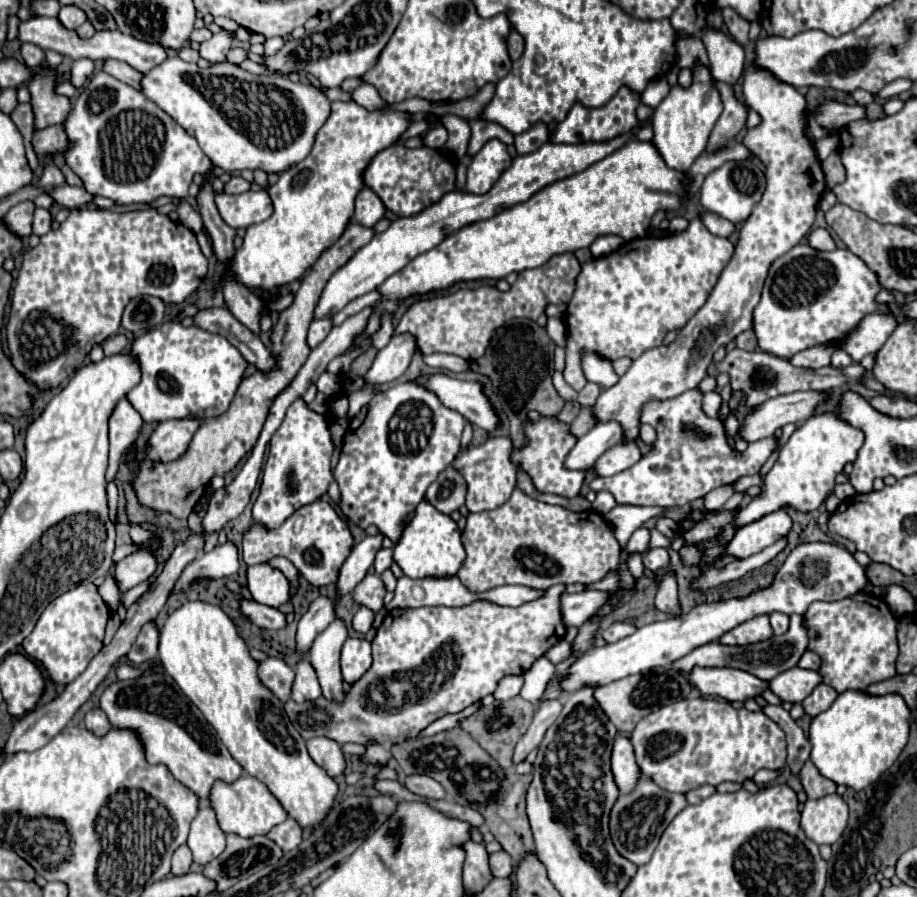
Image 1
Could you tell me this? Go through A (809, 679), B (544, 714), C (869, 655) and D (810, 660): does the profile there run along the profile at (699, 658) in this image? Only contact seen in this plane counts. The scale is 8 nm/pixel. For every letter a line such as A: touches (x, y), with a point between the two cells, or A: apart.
A: touches (783, 671)
B: apart
C: touches (806, 632)
D: touches (800, 656)

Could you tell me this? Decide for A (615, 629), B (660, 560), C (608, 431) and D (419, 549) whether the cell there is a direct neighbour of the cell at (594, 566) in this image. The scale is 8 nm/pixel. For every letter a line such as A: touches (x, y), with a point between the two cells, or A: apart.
A: apart
B: apart
C: apart
D: touches (464, 552)

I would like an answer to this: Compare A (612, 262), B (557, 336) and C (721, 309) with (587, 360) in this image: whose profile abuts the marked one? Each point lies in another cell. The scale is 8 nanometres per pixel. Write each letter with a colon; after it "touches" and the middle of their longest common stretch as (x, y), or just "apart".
A: touches (594, 353)
B: apart
C: touches (612, 384)

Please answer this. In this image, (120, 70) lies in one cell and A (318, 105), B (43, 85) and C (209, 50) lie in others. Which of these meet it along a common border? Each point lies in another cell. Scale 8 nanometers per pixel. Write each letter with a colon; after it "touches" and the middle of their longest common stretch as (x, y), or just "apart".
A: touches (140, 82)
B: apart
C: apart

